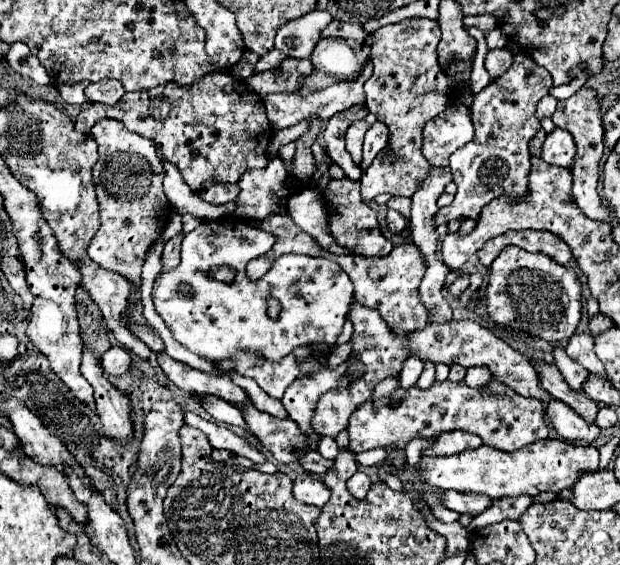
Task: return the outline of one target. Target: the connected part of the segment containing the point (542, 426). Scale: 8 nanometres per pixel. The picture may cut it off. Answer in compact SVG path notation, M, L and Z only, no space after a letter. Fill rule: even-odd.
M383 379L373 393L373 399L369 403L365 403L365 407L357 409L353 413L353 419L349 419L349 449L353 453L361 453L367 449L377 449L377 447L385 447L391 449L385 463L389 463L391 467L403 471L407 465L407 455L405 455L405 447L411 439L415 437L423 437L423 439L435 439L437 435L445 433L445 431L455 431L455 429L463 429L469 433L475 433L483 439L483 445L499 449L499 451L519 451L523 447L527 447L529 443L547 439L549 435L549 427L547 427L547 419L545 419L545 411L543 411L543 403L537 399L521 399L519 395L513 395L513 391L509 391L503 383L497 383L493 379L493 383L489 385L489 391L477 391L465 385L465 381L445 381L445 383L433 383L433 387L429 391L421 391L417 387L411 387L405 393L405 399L401 401L401 405L391 407L389 405L389 397L391 393L397 389L397 379Z

